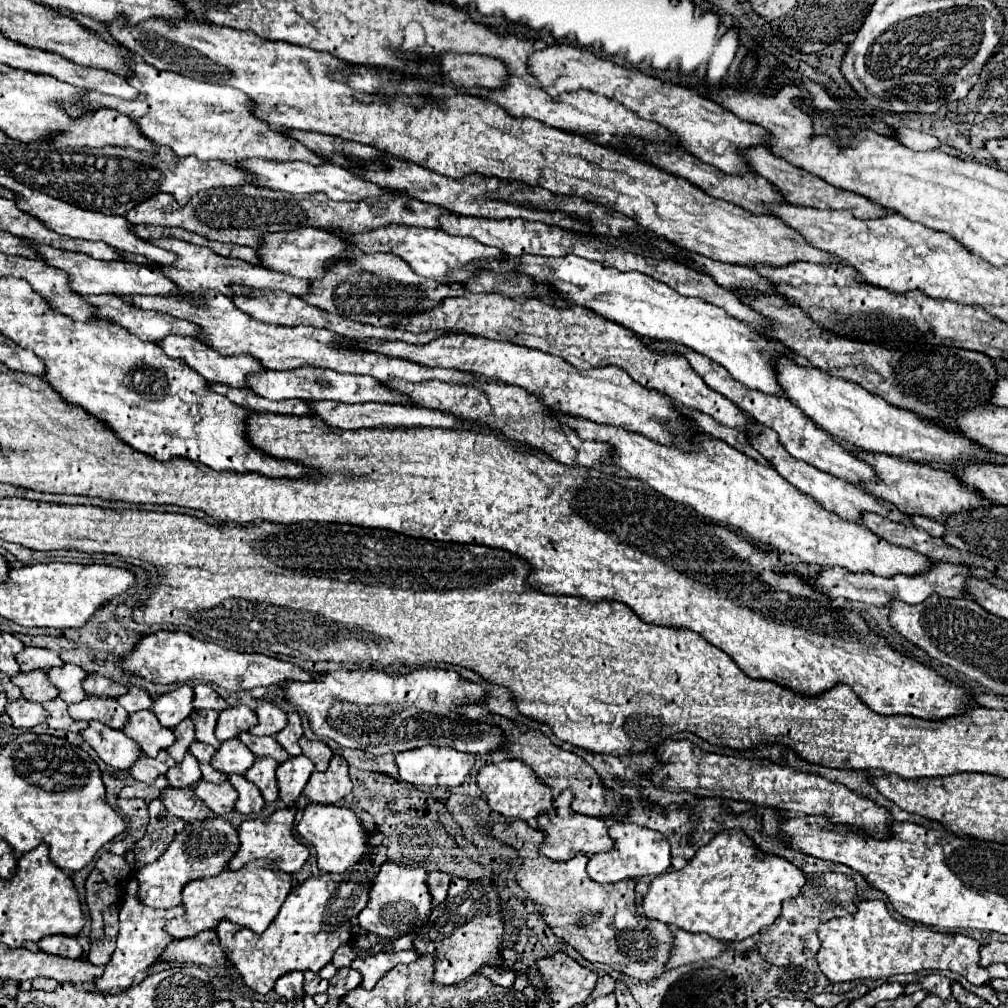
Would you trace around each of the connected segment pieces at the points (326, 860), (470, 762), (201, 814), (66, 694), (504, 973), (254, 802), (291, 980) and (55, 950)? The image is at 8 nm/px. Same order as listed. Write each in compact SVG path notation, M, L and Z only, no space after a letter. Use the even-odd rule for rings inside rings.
M308 804L304 816L298 824L298 834L316 848L318 852L318 868L322 872L340 874L348 870L352 864L360 862L364 856L372 854L368 848L368 834L360 822L360 818L350 808L340 808L336 804Z
M422 746L396 754L400 780L412 786L460 786L474 766L474 756L450 746Z
M166 788L162 792L162 802L166 810L184 820L184 822L196 822L196 820L206 820L212 816L212 810L194 794L192 788Z
M64 664L62 668L52 668L48 672L48 680L60 690L60 698L70 704L70 702L80 702L86 698L82 690L82 682L86 680L86 672L78 668L76 664Z
M484 966L480 972L486 978L490 978L490 982L494 982L496 986L504 986L504 988L510 988L516 980L516 974L512 970L500 970L500 968L492 968L492 966Z
M230 774L230 784L238 790L238 800L236 800L236 810L242 814L252 814L252 812L260 812L264 808L264 798L260 794L260 790L248 782L244 776L240 774Z
M290 972L290 974L284 974L284 976L276 982L274 992L276 992L280 998L284 998L284 1000L304 998L302 980L304 980L304 974L302 974L302 972Z
M46 936L38 942L38 948L42 952L70 960L78 960L82 956L82 946L74 936Z

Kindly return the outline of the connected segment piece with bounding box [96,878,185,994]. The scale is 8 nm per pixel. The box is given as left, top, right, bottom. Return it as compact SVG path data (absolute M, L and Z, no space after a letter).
M132 878L128 884L128 892L126 892L126 900L120 912L120 934L118 934L118 942L116 942L116 950L110 958L110 962L104 968L104 974L96 980L96 986L100 992L124 992L126 988L130 988L134 976L142 970L148 970L164 952L164 948L172 942L172 936L164 930L168 920L183 916L185 910L181 905L168 908L168 910L156 910L150 906L144 906L138 898L136 898L136 880Z

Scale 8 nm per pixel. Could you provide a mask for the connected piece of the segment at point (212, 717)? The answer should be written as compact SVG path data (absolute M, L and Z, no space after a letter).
M196 710L196 712L192 712L190 718L192 718L194 726L196 726L196 738L198 738L198 742L210 744L210 746L214 746L218 750L220 742L214 736L218 712L216 710Z

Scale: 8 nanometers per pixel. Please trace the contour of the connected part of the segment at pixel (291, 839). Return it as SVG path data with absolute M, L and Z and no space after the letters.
M296 806L278 810L278 812L274 812L272 816L264 818L264 820L246 820L246 822L242 822L242 826L238 830L240 832L240 850L230 860L230 870L240 870L248 862L258 860L258 858L270 858L272 862L278 864L278 868L282 872L288 872L288 874L298 872L304 866L304 862L308 860L310 850L294 834L294 816L296 816Z

